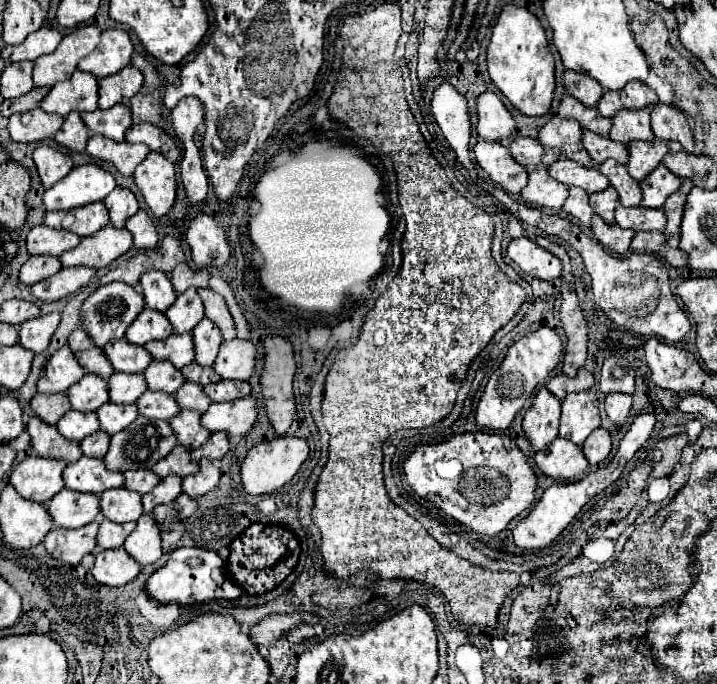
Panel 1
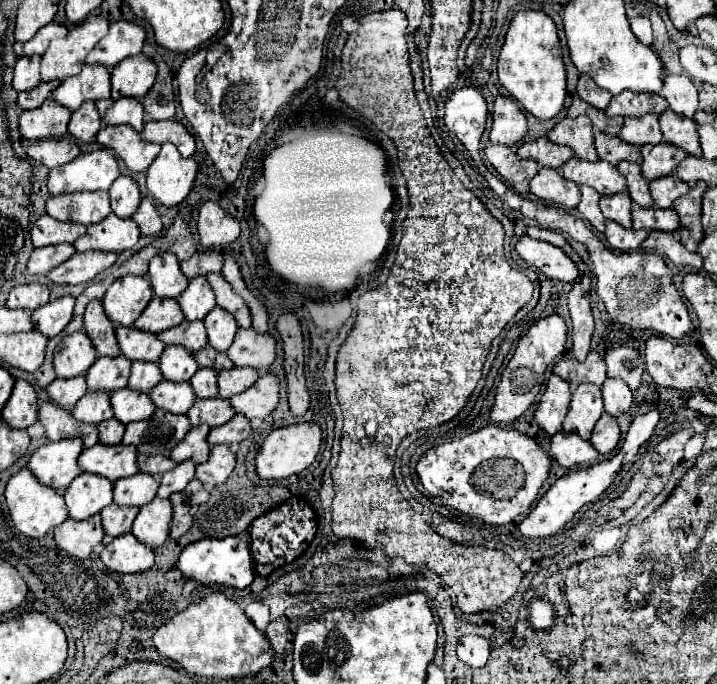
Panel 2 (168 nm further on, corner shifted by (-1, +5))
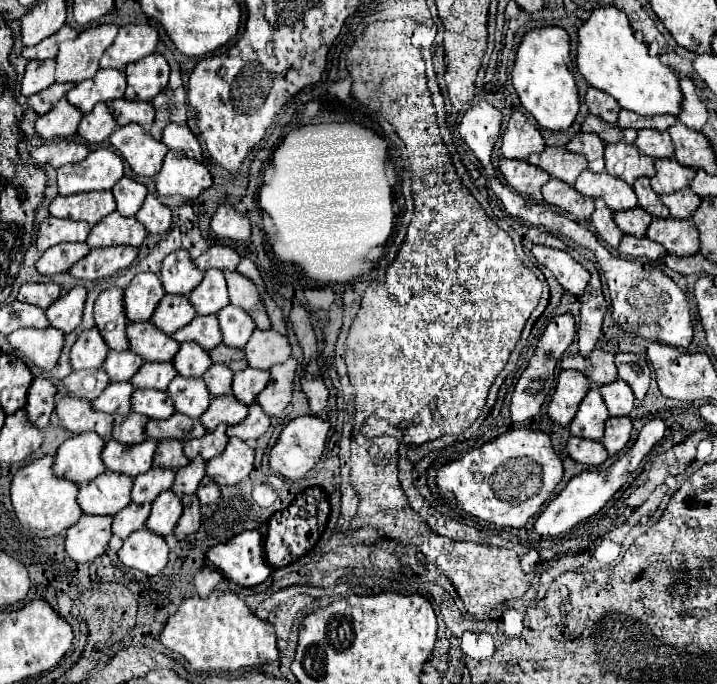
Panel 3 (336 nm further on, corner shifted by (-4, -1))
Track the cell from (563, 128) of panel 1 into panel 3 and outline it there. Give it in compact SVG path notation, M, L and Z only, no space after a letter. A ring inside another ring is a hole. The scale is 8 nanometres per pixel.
M578 134L574 136L566 148L576 154L584 154L588 160L588 168L592 172L602 172L604 170L604 142L596 134Z

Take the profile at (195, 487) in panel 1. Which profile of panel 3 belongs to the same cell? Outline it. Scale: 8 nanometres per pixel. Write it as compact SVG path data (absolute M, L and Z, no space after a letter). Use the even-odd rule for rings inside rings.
M230 438L226 450L206 462L206 474L218 484L238 484L254 468L254 446L240 438Z

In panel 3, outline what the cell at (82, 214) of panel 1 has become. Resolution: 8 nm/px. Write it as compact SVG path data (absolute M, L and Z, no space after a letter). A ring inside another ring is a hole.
M110 190L104 192L82 192L70 196L56 196L50 204L50 214L56 218L84 220L90 226L98 224L104 216L116 210L116 202Z

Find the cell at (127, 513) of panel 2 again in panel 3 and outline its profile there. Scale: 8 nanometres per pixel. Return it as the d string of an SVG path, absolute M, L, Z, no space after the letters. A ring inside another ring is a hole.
M130 504L124 510L120 510L114 516L114 524L112 524L112 532L116 536L120 536L122 540L126 540L134 530L140 530L146 526L146 520L150 516L150 504Z

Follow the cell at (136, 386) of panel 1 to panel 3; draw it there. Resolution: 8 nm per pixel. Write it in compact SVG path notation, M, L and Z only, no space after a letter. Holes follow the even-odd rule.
M144 362L140 372L130 380L136 388L156 388L166 390L172 378L176 376L176 368L172 362Z

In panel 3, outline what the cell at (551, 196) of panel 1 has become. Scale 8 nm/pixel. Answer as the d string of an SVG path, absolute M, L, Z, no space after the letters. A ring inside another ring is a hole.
M550 178L544 184L542 194L544 194L546 204L556 206L564 212L570 212L572 216L576 216L580 220L590 220L590 216L594 212L594 200L578 194L570 184L566 184L562 180Z

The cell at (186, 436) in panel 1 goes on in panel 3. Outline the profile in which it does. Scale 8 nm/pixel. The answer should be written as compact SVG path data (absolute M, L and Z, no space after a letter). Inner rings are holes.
M232 394L212 398L208 410L200 416L206 430L214 430L220 422L226 422L228 426L242 422L248 416L248 406L240 404Z

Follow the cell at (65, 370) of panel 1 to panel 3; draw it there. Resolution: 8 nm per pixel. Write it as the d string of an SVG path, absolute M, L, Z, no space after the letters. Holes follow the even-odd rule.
M98 328L84 330L76 344L70 350L70 364L74 370L84 370L84 368L100 368L106 360L108 346L104 338L100 336Z

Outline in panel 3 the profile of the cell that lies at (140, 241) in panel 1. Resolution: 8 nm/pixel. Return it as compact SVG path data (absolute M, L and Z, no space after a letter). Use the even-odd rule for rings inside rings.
M148 194L142 208L136 212L136 220L144 224L150 234L164 234L170 228L172 214L164 204L158 202L158 198Z

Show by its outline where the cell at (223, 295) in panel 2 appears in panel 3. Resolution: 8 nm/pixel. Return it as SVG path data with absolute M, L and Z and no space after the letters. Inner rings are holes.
M226 270L224 276L226 276L226 282L228 282L230 304L244 308L254 318L254 322L256 322L256 326L260 330L268 330L270 328L270 318L266 314L264 302L260 300L256 284L250 278L246 278L240 272L236 272L236 270L234 272Z

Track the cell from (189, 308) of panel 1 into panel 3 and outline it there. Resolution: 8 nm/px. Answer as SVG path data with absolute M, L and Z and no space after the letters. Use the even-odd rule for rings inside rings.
M216 268L206 270L204 280L190 292L190 302L196 308L196 314L206 316L206 314L216 314L224 306L230 304L228 300L228 288L224 274Z

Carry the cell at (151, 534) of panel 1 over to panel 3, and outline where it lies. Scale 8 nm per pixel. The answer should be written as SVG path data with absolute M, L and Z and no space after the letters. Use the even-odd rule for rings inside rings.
M166 490L154 500L146 526L148 526L148 530L152 530L156 534L168 536L174 530L180 514L182 514L180 496L174 490Z

